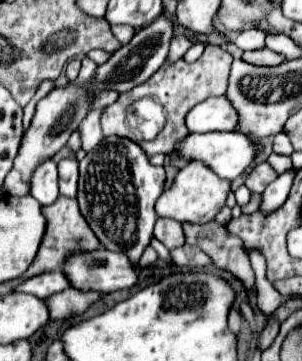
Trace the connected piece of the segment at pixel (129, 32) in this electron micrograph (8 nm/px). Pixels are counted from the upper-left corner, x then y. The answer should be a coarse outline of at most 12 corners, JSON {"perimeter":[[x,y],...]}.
{"perimeter":[[113,25],[111,31],[121,45],[127,44],[135,35],[129,25]]}

